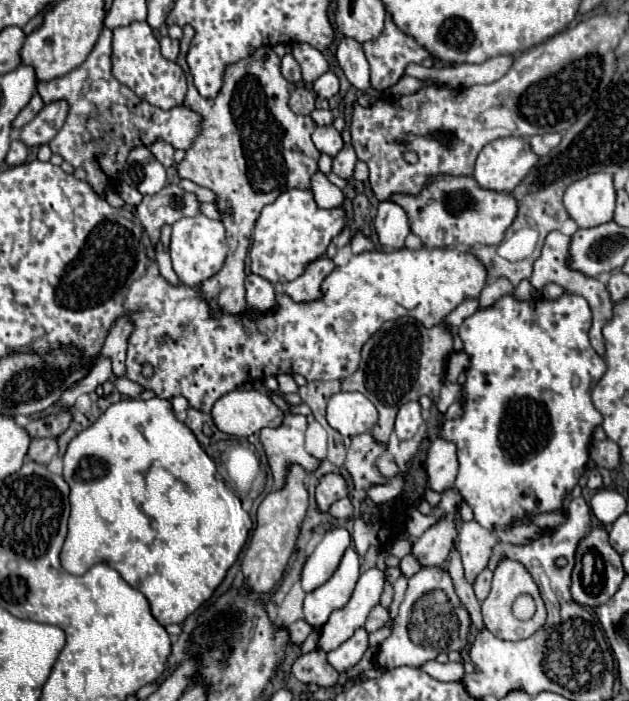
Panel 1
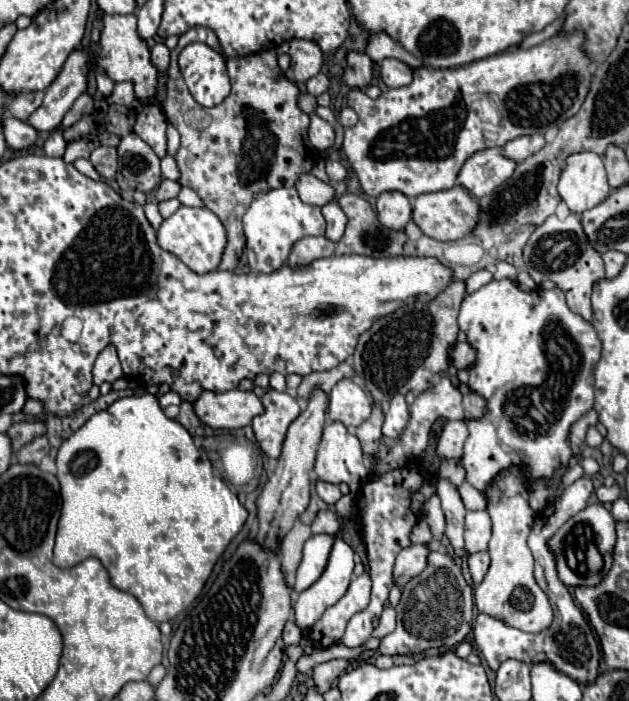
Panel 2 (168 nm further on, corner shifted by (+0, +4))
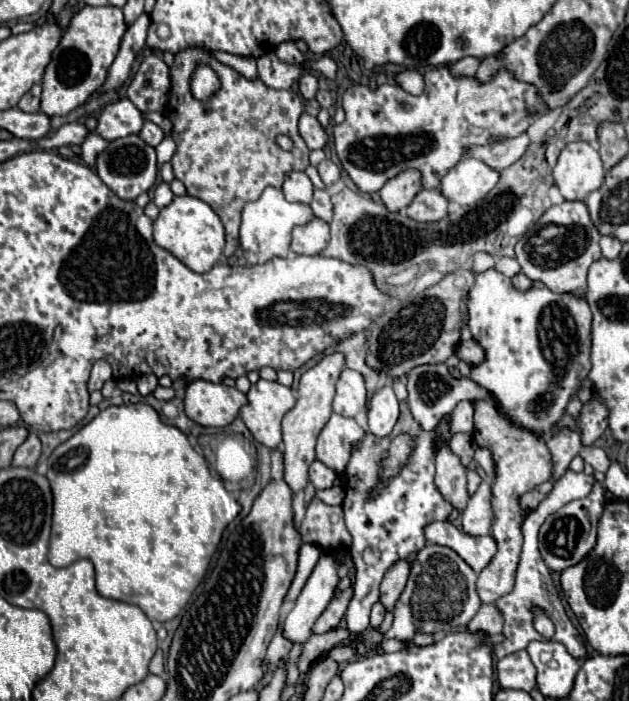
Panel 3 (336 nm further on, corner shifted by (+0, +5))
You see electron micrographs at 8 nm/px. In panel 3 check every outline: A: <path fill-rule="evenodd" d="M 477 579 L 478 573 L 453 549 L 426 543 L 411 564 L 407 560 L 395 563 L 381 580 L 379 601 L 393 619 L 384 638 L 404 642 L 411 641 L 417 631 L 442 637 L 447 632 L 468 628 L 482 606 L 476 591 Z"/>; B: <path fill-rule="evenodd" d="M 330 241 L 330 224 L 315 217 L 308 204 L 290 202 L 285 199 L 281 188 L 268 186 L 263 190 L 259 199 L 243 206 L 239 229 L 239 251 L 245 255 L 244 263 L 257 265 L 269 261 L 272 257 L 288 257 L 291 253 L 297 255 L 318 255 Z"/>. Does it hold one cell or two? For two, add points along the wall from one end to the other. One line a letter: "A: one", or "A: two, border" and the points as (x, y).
A: two, border (410, 564), (405, 585), (392, 611), (389, 613)
B: two, border (314, 216), (306, 222), (296, 225), (291, 230), (291, 240), (289, 243), (291, 252)

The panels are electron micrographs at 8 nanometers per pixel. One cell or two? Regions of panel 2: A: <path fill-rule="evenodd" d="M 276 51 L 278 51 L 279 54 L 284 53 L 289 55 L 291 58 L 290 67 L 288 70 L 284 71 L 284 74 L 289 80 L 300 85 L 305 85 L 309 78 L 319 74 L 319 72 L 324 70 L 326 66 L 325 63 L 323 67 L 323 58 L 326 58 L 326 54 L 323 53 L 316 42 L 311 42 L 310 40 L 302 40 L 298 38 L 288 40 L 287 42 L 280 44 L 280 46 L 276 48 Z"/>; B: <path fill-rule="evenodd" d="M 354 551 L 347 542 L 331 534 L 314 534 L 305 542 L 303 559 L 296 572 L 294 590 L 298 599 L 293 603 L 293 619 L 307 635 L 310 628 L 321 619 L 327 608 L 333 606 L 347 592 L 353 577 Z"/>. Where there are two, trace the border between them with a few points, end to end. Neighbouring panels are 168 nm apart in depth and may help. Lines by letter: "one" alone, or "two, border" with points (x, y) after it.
A: one
B: two, border (336, 538), (330, 549), (326, 566), (320, 576), (298, 593)

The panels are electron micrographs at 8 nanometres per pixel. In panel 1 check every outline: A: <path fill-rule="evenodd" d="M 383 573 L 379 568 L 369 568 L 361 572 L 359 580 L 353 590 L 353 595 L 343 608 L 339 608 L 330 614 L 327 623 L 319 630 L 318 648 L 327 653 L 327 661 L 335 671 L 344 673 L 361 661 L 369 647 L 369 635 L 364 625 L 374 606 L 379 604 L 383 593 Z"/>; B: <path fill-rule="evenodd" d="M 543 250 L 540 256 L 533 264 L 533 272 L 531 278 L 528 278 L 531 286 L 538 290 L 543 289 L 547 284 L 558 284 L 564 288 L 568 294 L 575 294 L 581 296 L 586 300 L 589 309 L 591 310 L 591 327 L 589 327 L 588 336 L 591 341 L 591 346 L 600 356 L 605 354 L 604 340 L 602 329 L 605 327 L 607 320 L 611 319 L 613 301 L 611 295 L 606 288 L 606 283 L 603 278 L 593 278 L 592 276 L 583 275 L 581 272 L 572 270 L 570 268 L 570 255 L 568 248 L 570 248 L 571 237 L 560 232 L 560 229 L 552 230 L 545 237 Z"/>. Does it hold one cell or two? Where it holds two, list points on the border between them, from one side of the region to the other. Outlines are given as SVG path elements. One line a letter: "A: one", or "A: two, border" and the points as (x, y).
A: two, border (363, 627), (359, 627), (347, 639), (327, 653)
B: one

